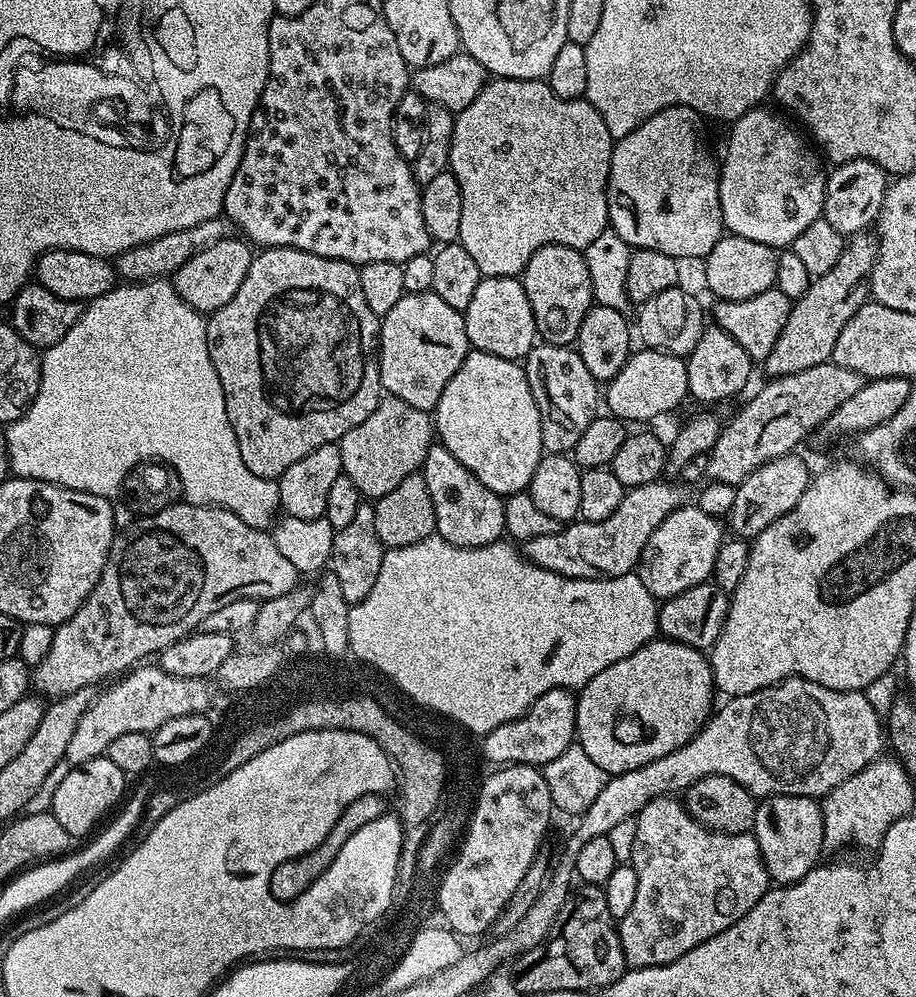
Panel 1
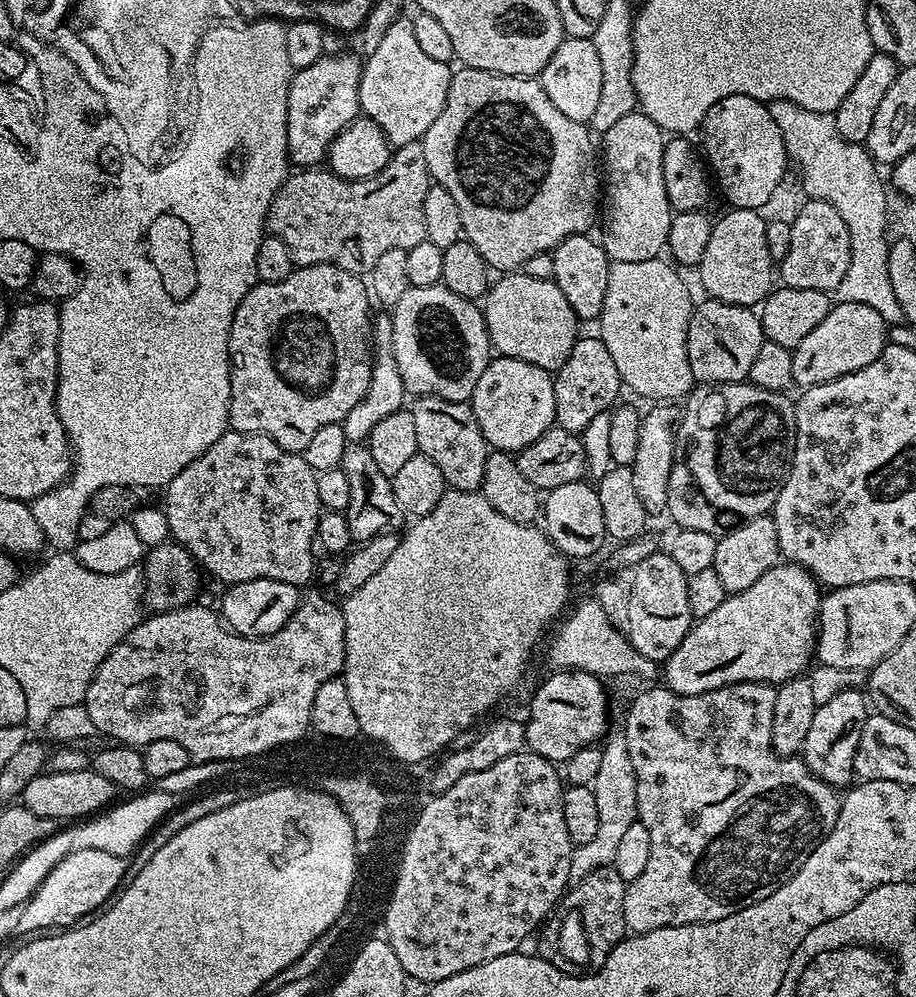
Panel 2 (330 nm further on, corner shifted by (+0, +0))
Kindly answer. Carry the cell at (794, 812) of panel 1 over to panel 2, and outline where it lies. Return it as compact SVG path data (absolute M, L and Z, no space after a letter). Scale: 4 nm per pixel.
M860 688L844 689L832 697L830 702L816 706L814 722L804 739L804 765L833 788L847 789L854 780L854 754L858 754L858 742L862 738L862 730L869 715L870 701Z

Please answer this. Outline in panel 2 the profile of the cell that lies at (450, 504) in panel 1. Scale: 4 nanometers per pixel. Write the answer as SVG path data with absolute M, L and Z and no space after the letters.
M422 396L415 403L410 411L418 429L419 455L430 458L430 462L442 470L442 478L448 488L479 492L490 446L478 426L478 418L474 418L471 403L459 404L437 396Z

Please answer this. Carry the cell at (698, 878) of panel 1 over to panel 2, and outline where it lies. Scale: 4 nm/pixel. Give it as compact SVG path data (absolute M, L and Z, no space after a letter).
M738 682L722 686L718 690L710 690L706 694L678 694L671 692L666 686L645 688L648 689L633 698L622 725L626 746L630 750L630 762L634 762L638 798L636 815L639 823L644 824L646 830L650 830L650 859L646 861L646 870L642 870L638 878L627 881L624 889L624 926L632 934L662 930L666 926L718 922L722 918L730 918L730 914L746 906L754 906L754 902L762 902L762 898L770 898L774 890L778 890L786 882L790 882L794 874L798 874L802 862L806 862L806 858L810 858L813 850L834 830L841 801L837 789L809 770L803 759L796 756L779 756L773 750L772 731L776 697L776 688L773 685L762 682Z

